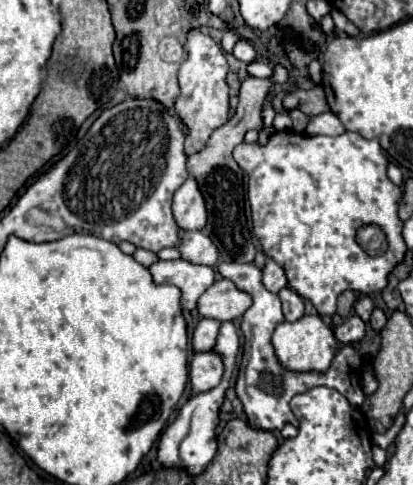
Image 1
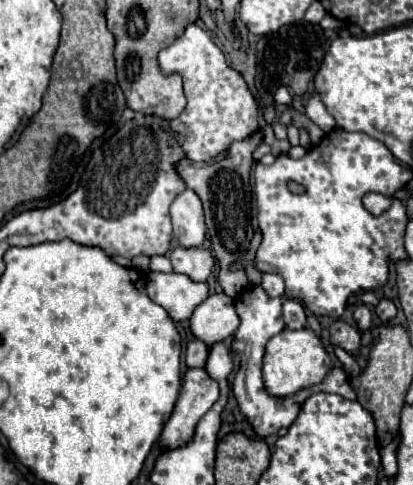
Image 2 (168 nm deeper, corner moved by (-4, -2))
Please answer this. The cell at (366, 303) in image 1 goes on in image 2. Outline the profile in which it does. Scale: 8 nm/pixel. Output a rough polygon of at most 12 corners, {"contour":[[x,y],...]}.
{"contour":[[366,305],[354,307],[354,321],[360,331],[372,325],[372,311]]}

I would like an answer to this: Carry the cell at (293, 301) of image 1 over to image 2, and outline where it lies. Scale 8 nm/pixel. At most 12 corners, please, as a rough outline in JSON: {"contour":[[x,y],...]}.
{"contour":[[284,299],[282,315],[288,329],[306,327],[300,301]]}

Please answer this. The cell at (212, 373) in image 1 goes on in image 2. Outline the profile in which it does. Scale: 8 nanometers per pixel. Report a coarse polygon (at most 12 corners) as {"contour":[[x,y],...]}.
{"contour":[[208,371],[184,373],[178,403],[160,445],[184,445],[200,417],[218,401]]}

